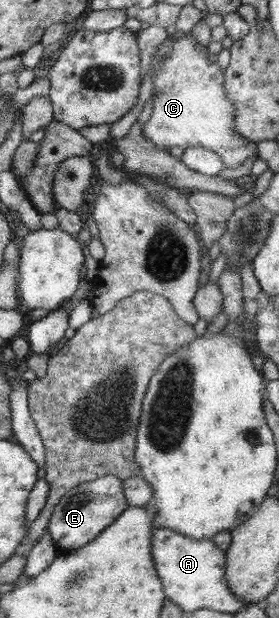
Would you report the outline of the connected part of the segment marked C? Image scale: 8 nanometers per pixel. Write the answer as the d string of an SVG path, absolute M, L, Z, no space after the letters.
M189 33L176 35L172 44L169 54L159 56L159 46L153 55L153 111L144 125L144 137L162 148L181 146L184 149L212 149L224 162L224 171L228 174L257 154L256 143L236 132L236 109L226 97L223 85L225 73L208 53L208 45L197 46Z

